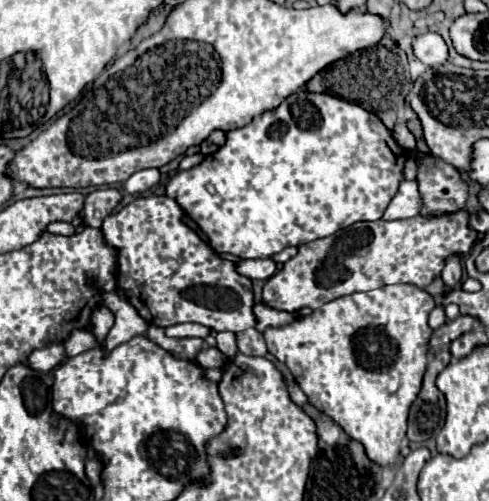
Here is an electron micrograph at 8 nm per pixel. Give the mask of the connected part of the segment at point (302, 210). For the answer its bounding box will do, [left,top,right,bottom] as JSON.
[166,89,408,259]

